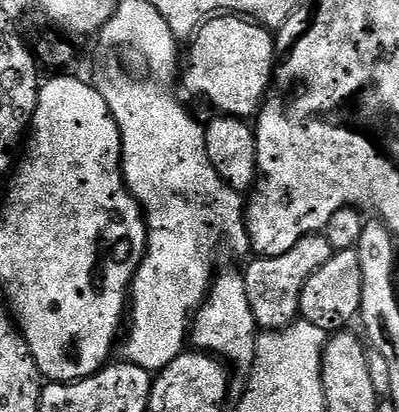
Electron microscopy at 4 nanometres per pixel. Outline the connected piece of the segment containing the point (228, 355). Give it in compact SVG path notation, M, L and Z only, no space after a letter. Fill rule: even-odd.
M225 269L216 274L208 296L202 302L191 322L191 345L194 350L210 354L228 363L242 375L248 374L255 363L255 347L259 326L247 299L245 274ZM230 361L230 362L229 362ZM233 365L234 366L233 366Z

